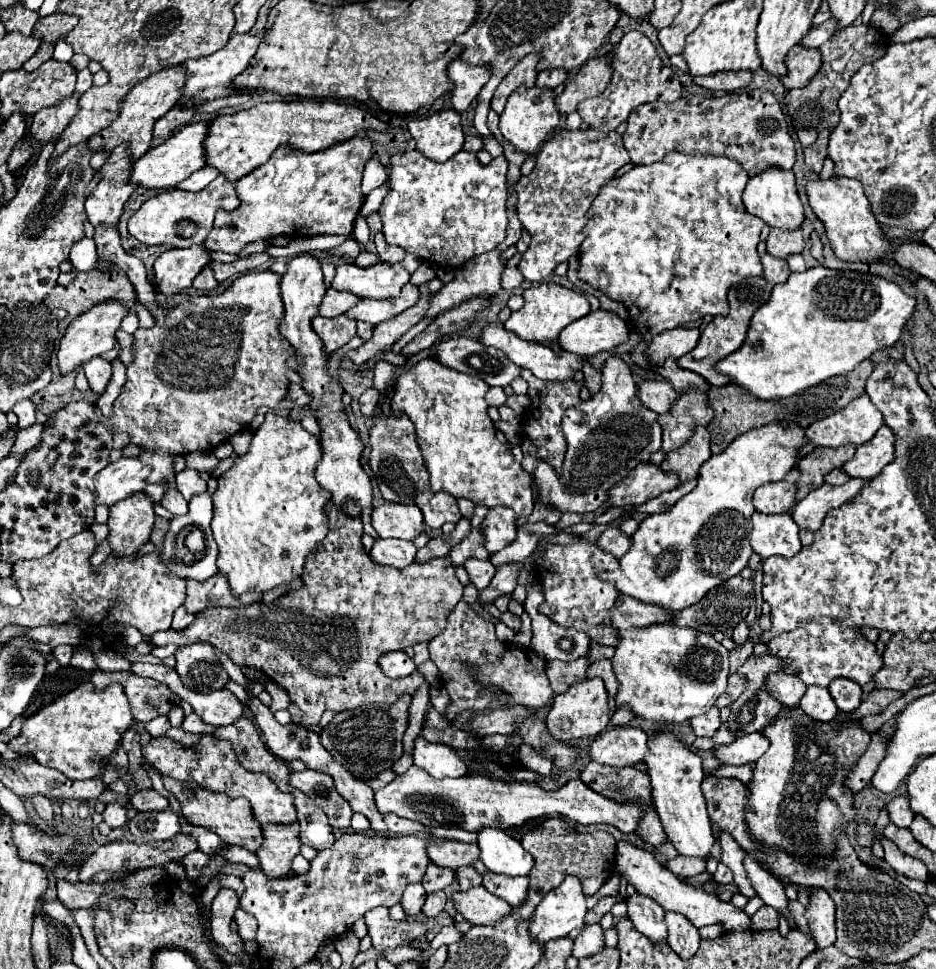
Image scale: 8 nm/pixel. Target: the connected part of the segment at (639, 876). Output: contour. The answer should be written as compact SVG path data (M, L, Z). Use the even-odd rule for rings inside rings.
M625 841L617 843L617 869L619 869L621 875L627 877L627 881L639 893L655 899L665 911L675 911L675 913L685 915L695 927L721 923L725 927L725 931L751 929L751 915L747 915L743 909L735 907L733 903L721 901L715 893L707 893L701 887L693 887L689 883L683 883L667 867L661 867L661 863L657 863L657 859L651 853L643 851L643 849L637 849L635 845L629 845Z

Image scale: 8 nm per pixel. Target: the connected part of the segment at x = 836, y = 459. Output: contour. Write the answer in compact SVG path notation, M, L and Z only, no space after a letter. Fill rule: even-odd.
M841 445L841 447L817 447L815 451L807 453L805 457L799 459L797 469L801 471L801 479L797 483L799 493L797 499L807 497L813 489L823 485L823 477L835 469L841 467L847 459L851 459L855 453L853 445Z

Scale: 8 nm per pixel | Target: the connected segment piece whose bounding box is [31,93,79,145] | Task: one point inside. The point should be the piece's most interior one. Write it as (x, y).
(48, 123)

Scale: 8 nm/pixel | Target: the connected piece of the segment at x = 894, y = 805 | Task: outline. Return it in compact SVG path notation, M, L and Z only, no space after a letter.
M893 797L887 805L885 805L891 823L895 823L897 827L909 827L909 823L913 821L913 811L909 809L909 799L907 797Z

